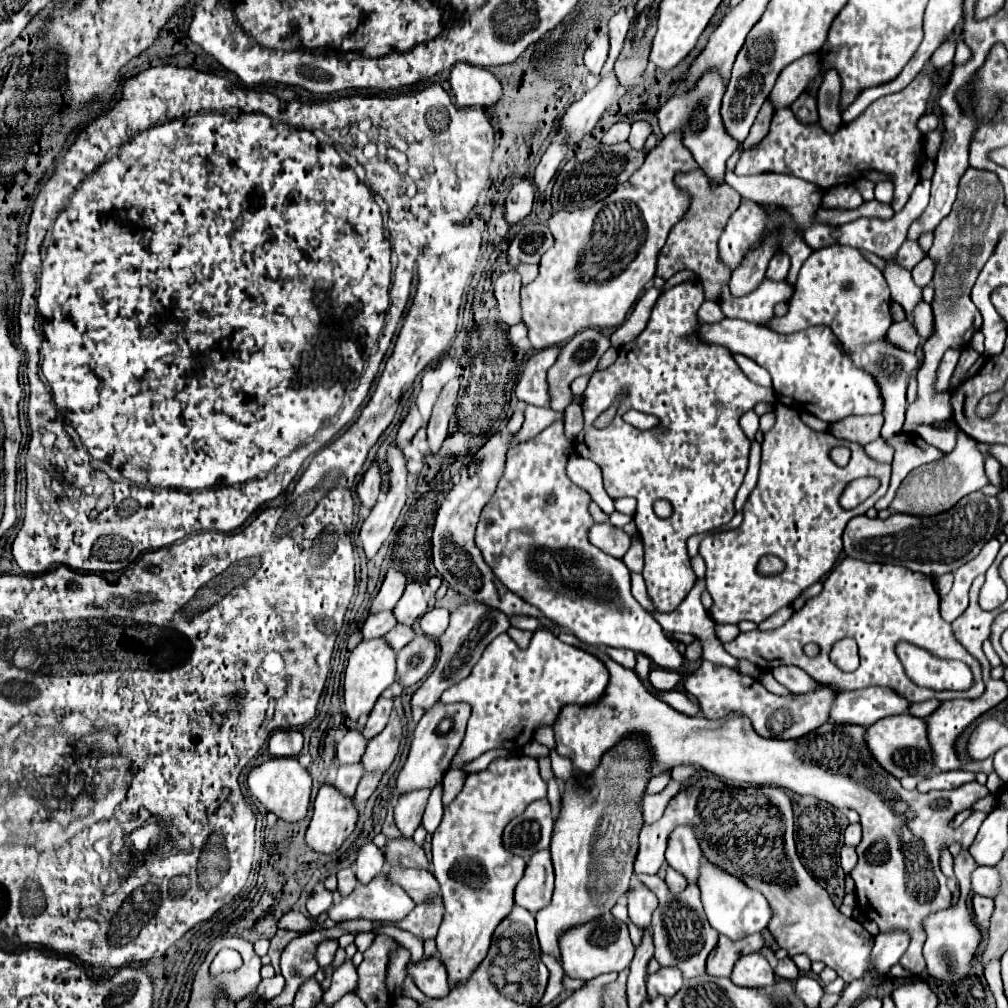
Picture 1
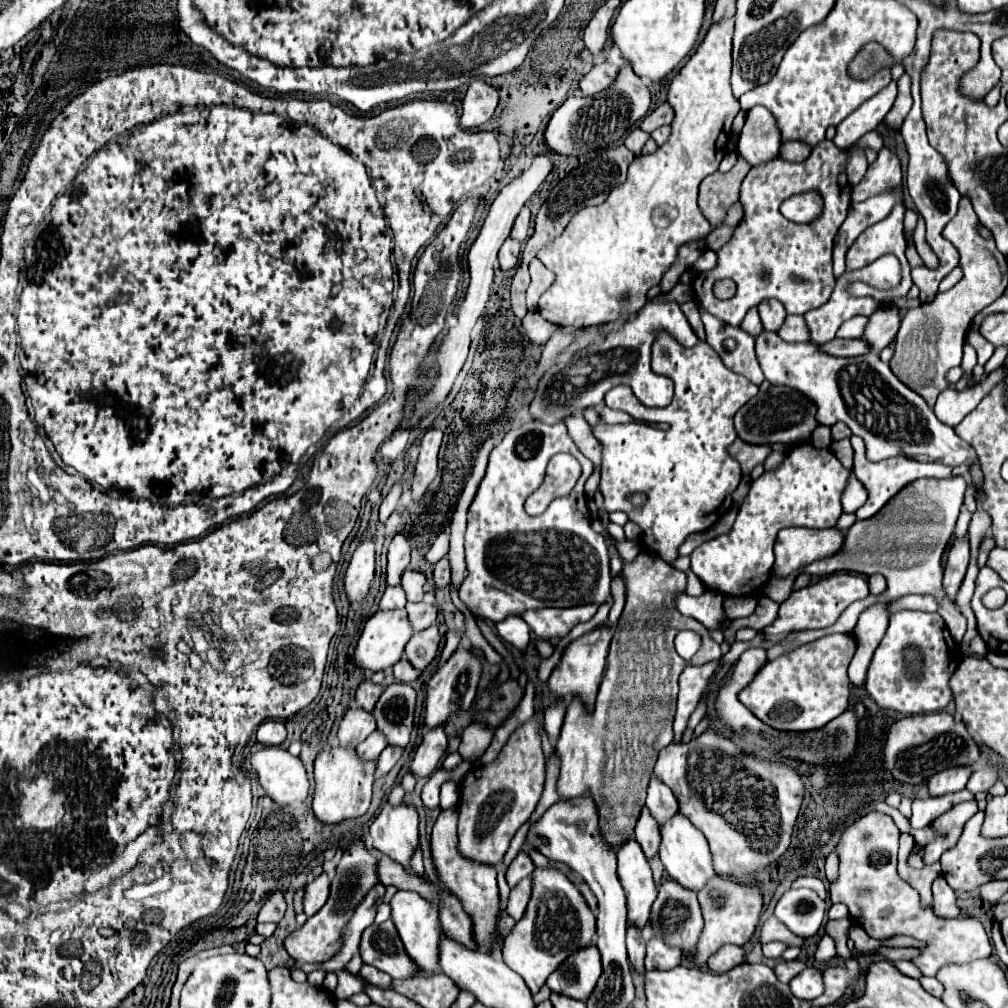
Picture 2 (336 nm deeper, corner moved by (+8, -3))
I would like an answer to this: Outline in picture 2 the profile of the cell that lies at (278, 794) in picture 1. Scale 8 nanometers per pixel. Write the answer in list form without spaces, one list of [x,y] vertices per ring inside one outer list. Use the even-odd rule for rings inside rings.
[[[264,747],[252,757],[252,767],[258,773],[266,795],[280,807],[302,803],[308,797],[308,777],[300,757],[290,755],[280,747]]]

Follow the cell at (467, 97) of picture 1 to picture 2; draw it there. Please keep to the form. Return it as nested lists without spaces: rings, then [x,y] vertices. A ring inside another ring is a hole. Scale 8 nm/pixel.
[[[472,81],[466,97],[462,99],[462,117],[460,125],[466,129],[486,123],[498,105],[498,91],[486,81]]]

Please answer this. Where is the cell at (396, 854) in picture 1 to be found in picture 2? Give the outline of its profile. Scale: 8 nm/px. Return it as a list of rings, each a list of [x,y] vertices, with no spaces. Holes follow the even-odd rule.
[[[442,891],[440,923],[444,933],[452,935],[452,939],[464,943],[464,947],[472,947],[474,951],[478,951],[476,943],[472,943],[472,919],[468,919],[468,913],[460,907],[460,901],[448,891]]]

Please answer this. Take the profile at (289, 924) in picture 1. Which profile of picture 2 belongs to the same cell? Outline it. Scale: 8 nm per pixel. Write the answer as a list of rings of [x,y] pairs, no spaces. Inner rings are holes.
[[[280,891],[272,893],[258,913],[258,923],[280,923],[286,911],[286,901]]]

